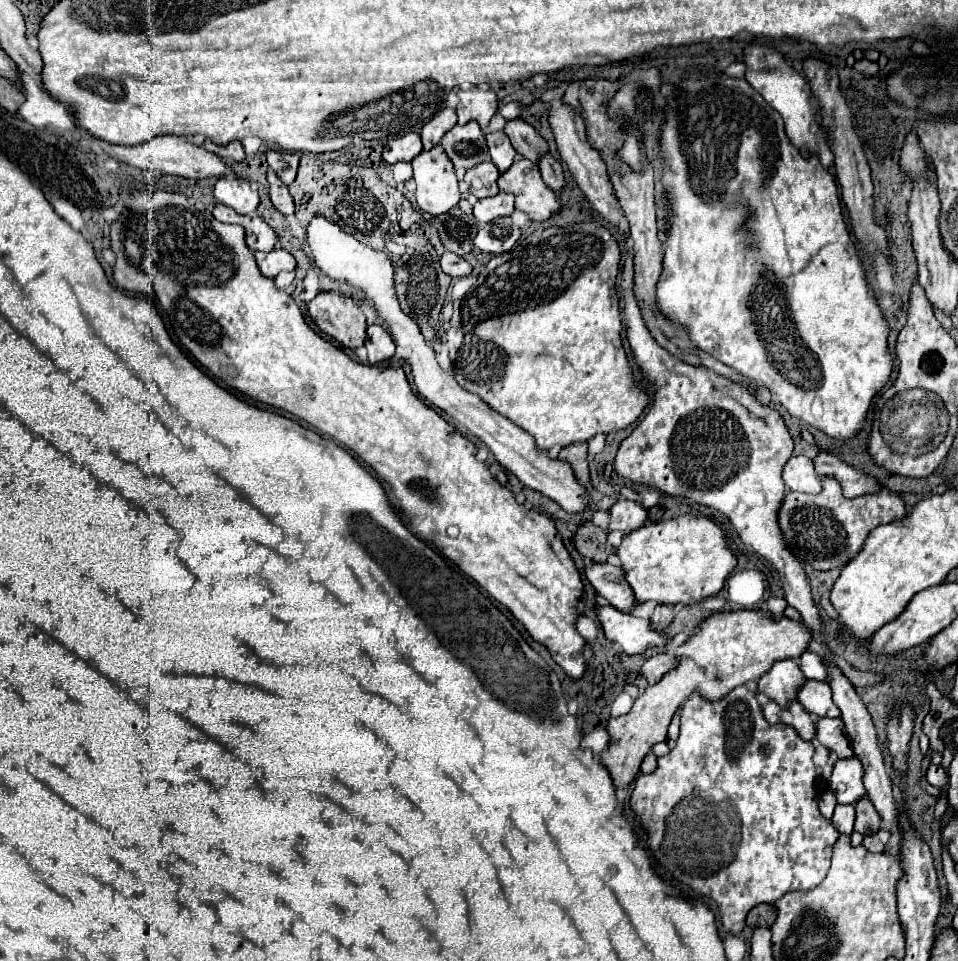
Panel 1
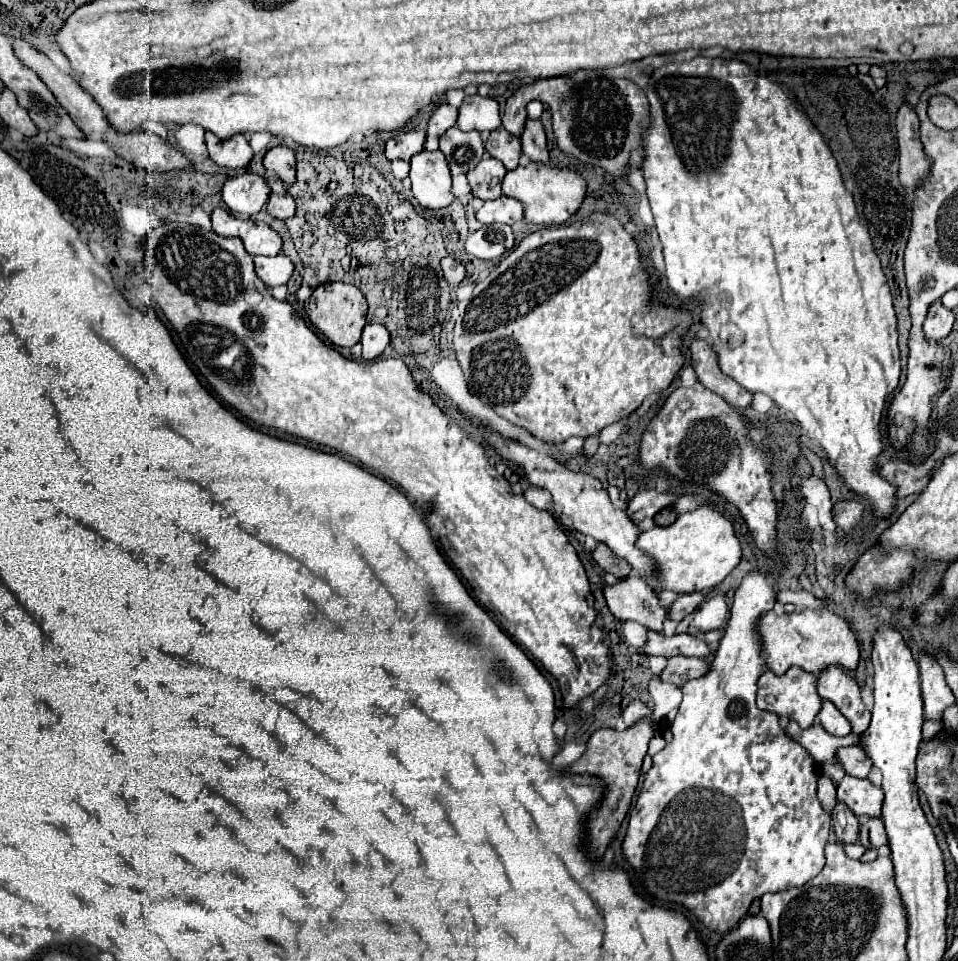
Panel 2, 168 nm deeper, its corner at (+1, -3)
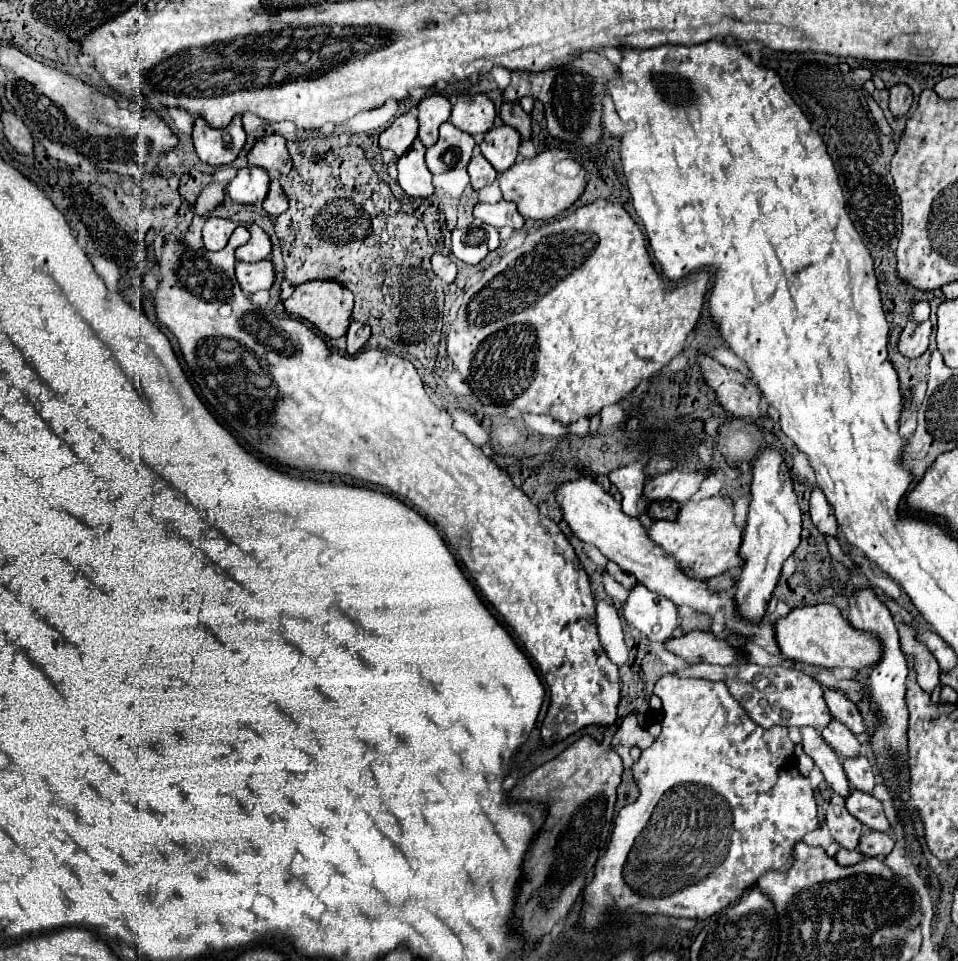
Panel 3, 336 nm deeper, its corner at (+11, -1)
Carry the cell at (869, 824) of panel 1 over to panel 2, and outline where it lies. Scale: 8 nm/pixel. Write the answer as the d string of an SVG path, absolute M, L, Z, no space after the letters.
M867 819L865 825L861 825L861 845L865 849L879 849L881 845L887 845L887 833L881 819Z

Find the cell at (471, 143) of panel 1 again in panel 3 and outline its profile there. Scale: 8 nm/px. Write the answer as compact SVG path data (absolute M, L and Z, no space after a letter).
M447 121L439 129L437 143L427 149L427 167L433 175L447 173L451 169L465 169L473 147L473 137Z

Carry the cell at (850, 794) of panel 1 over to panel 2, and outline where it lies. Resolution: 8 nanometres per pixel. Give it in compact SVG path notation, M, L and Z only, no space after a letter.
M845 775L837 787L837 797L857 817L881 817L883 791L875 787L869 779L857 779L857 777Z

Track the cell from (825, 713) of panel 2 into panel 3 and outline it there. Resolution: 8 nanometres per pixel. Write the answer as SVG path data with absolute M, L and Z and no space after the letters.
M831 719L831 723L823 729L821 735L843 757L859 753L859 741L857 741L857 737L845 725L837 723L835 719Z

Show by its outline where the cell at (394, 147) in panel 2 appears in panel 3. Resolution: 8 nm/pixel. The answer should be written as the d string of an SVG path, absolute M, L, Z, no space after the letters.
M407 113L407 115L397 117L379 135L379 147L381 149L391 149L397 157L401 157L415 139L417 139L417 117Z

